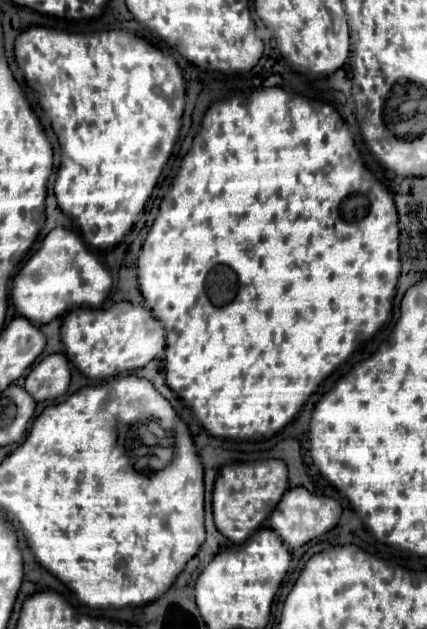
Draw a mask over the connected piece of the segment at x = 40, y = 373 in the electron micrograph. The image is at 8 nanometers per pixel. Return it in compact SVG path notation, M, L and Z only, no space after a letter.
M55 353L37 363L25 379L25 391L39 403L57 399L69 389L69 361L63 353Z

